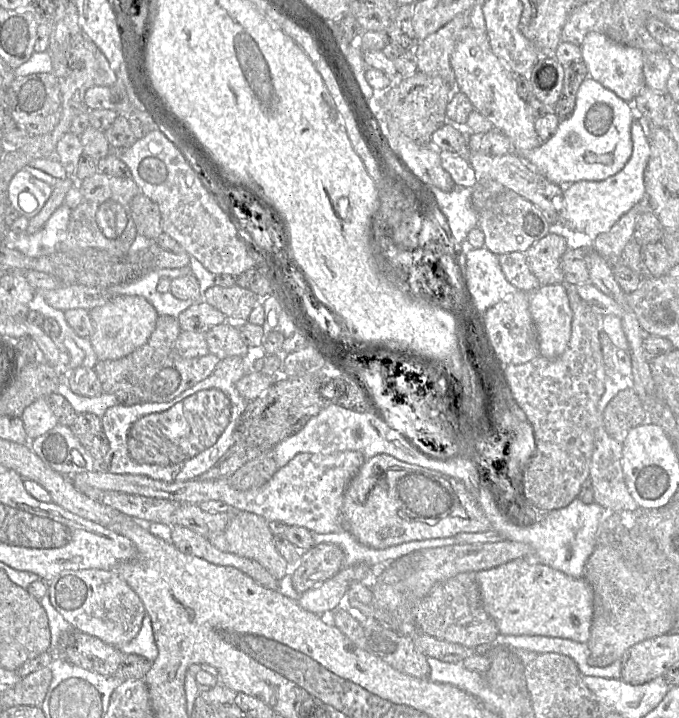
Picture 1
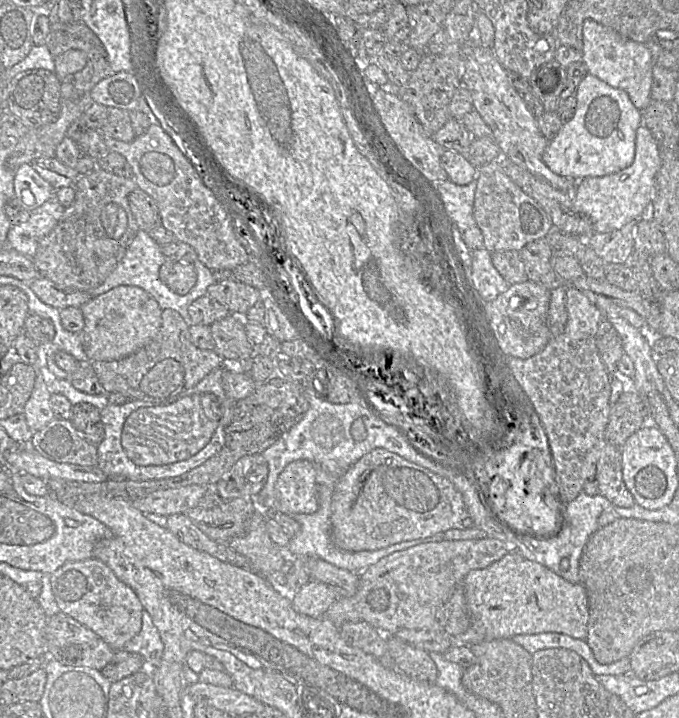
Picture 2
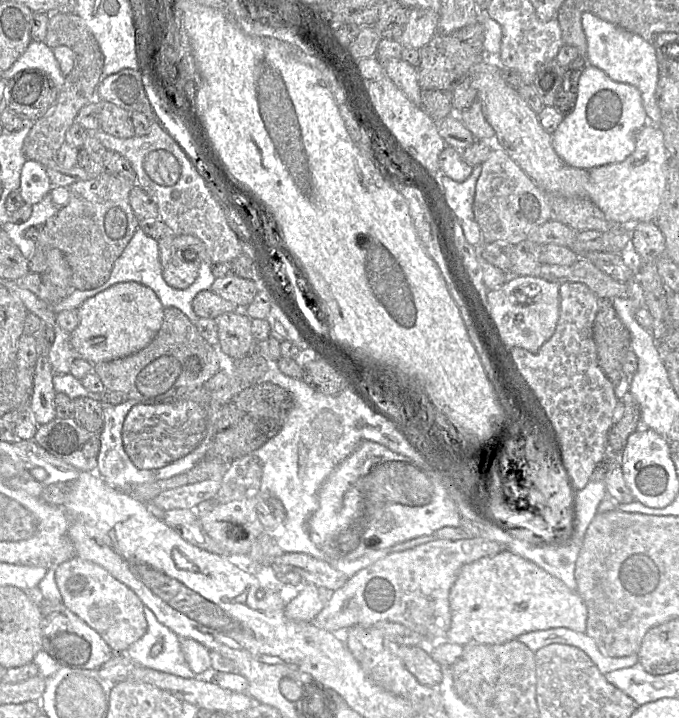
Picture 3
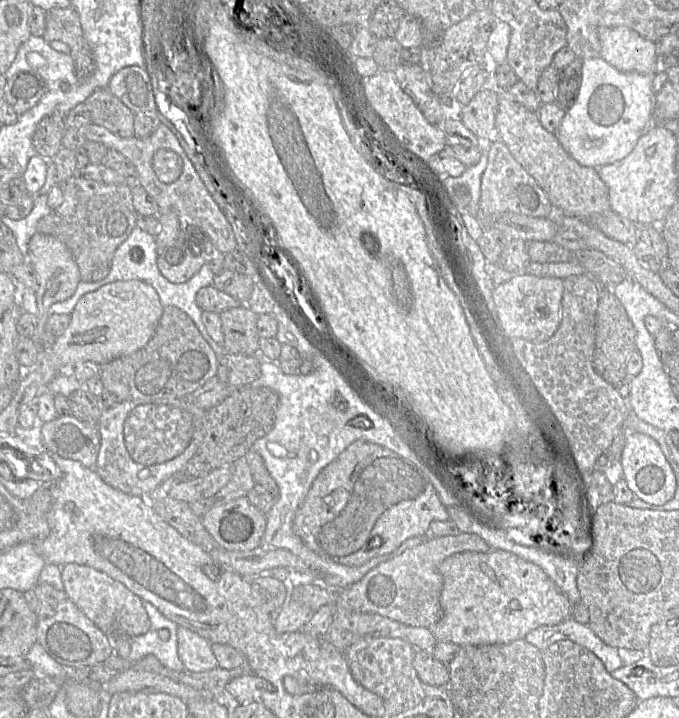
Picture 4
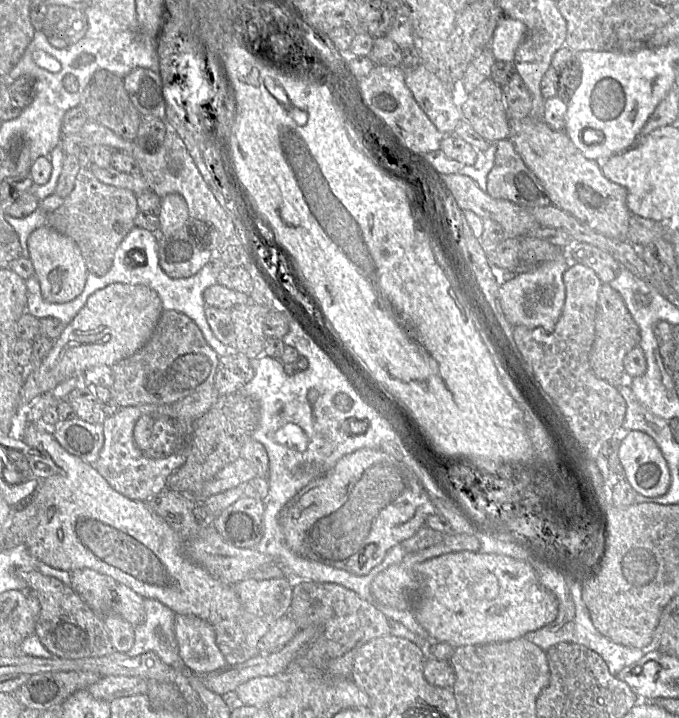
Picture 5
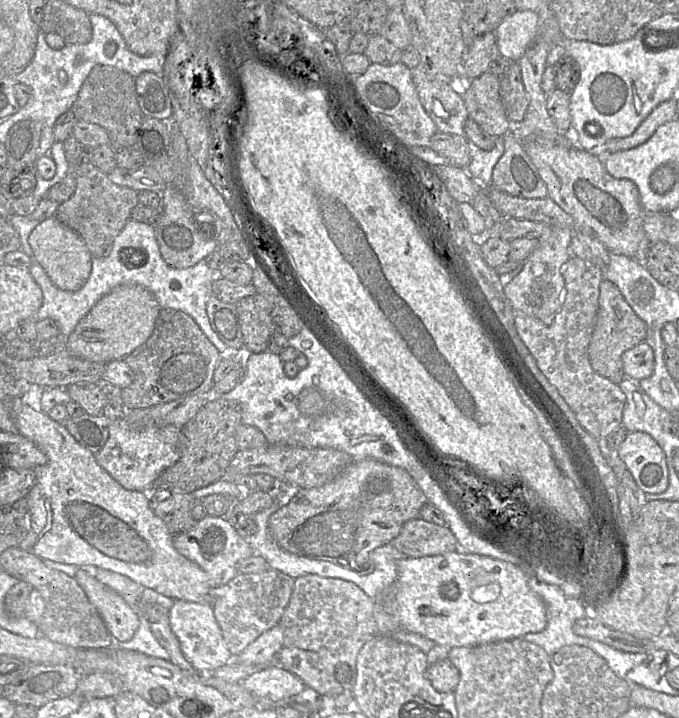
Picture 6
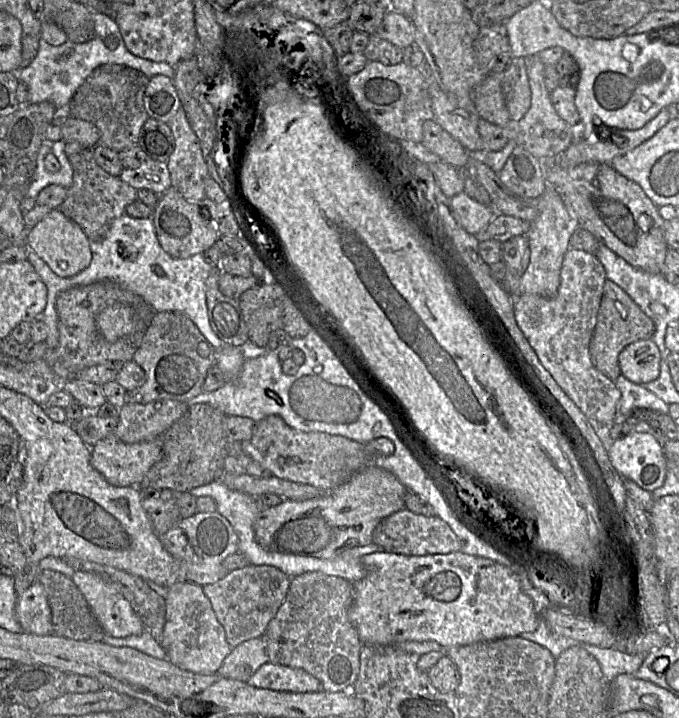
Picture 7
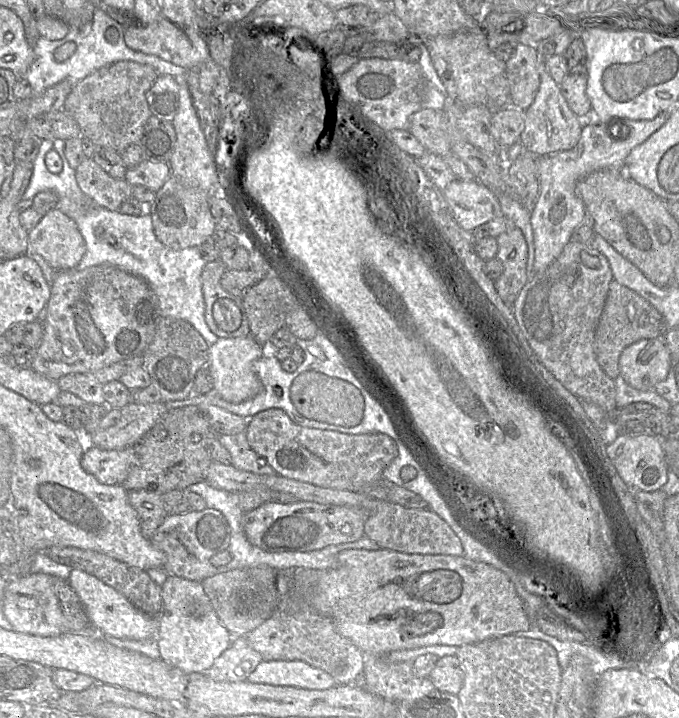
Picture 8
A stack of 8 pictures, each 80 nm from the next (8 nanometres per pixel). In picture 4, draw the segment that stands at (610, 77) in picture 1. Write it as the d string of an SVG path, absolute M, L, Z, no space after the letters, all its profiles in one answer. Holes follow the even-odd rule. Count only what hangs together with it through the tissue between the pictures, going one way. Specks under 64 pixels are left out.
M598 27L600 56L621 72L656 74L660 70L656 44L625 27Z

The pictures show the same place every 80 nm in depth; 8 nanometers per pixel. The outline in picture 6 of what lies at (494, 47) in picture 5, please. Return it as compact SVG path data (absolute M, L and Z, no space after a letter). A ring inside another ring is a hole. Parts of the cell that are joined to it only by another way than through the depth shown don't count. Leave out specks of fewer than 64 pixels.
M515 10L494 33L500 55L517 62L538 38L538 15L530 10Z

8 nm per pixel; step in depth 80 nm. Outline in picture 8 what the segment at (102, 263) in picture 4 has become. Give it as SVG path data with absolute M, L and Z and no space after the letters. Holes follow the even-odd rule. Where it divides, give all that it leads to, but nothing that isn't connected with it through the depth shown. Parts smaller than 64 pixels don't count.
M92 158L76 169L76 180L82 192L98 206L118 211L121 204L132 196L132 185L125 179L114 179Z

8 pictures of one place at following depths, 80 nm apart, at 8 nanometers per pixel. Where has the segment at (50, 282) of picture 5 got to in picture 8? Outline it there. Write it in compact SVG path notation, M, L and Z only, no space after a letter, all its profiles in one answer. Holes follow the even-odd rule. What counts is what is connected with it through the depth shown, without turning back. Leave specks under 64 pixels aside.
M54 208L28 232L30 251L42 256L55 270L75 268L86 252L85 240L76 222Z

